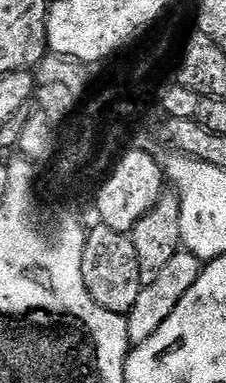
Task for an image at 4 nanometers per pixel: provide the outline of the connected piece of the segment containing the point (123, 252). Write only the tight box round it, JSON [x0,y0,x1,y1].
[82,225,144,315]

